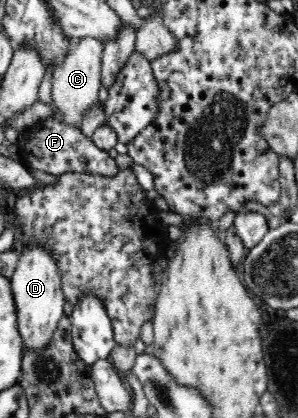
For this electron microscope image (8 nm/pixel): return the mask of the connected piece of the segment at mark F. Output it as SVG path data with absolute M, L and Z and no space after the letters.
M55 111L45 118L42 123L26 130L24 138L18 140L16 148L19 150L20 160L28 170L60 175L64 173L91 174L114 178L119 167L115 159L106 150L96 147L92 138L88 138L76 124L69 124Z

